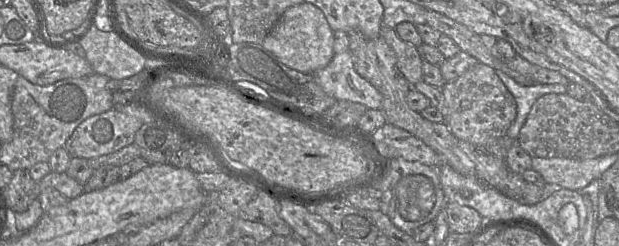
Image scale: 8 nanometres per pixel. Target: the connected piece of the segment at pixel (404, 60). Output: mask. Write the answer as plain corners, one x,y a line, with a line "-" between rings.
381,27
380,36
394,52
397,64
410,85
423,80
422,62
417,47
402,40
394,28

